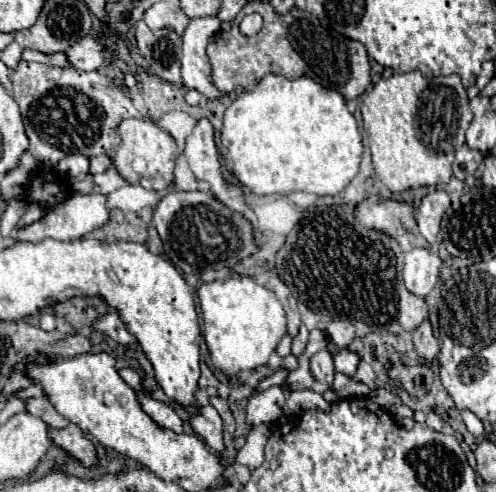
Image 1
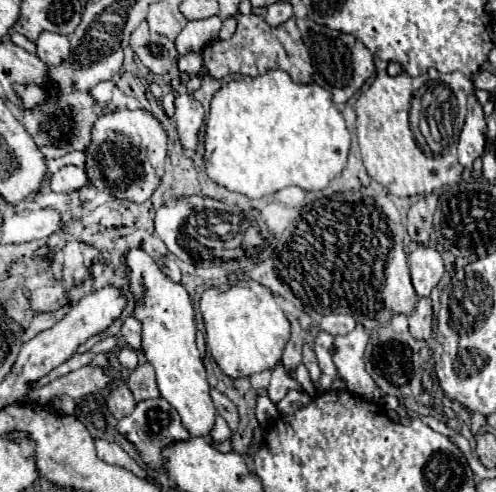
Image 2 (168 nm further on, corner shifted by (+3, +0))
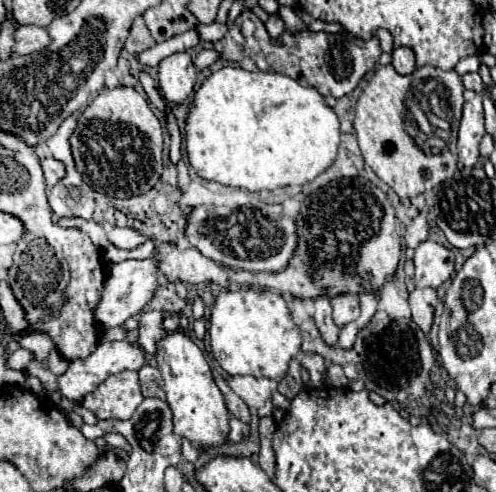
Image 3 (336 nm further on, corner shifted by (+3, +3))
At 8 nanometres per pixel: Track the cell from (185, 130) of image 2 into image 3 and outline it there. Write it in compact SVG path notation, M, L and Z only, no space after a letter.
M188 50L174 52L158 64L158 86L172 104L184 104L194 90L196 66Z

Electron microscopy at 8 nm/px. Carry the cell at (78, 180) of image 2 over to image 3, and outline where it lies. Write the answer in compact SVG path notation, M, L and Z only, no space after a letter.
M42 158L40 164L42 164L42 170L44 170L44 180L46 180L48 188L52 188L58 180L64 178L64 166L58 160L54 160L54 158Z

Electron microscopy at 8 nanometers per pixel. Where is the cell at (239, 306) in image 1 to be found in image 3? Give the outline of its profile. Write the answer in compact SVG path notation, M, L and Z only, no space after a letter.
M242 288L238 292L218 294L209 322L212 356L230 376L250 374L256 378L282 380L290 360L300 352L300 330L292 322L286 300L272 290Z

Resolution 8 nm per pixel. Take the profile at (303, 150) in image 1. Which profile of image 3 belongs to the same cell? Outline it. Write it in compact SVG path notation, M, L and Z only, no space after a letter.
M224 66L212 72L194 92L184 136L188 162L198 176L224 186L260 192L282 186L302 186L322 174L336 158L340 124L338 116L324 104L324 96L316 88L300 86L290 76L278 72L246 72L238 66Z

